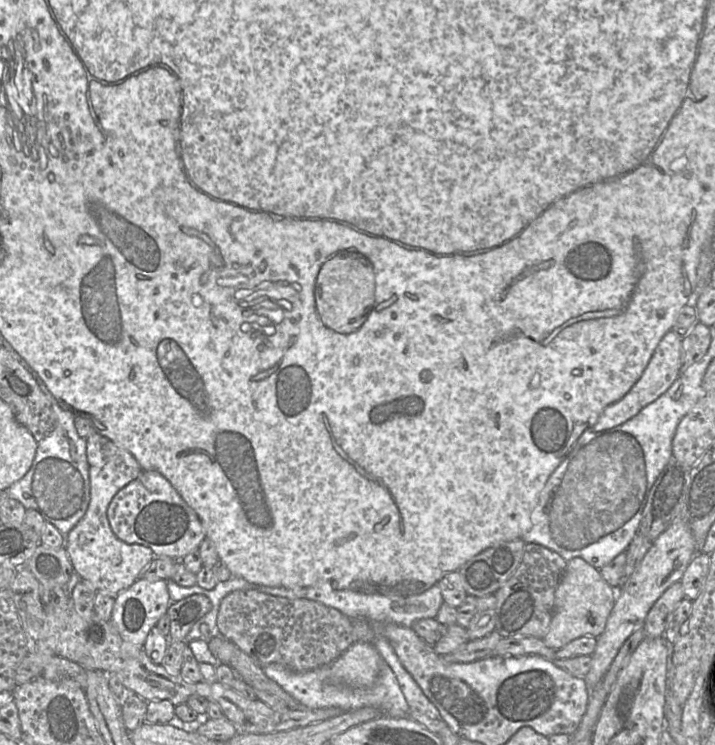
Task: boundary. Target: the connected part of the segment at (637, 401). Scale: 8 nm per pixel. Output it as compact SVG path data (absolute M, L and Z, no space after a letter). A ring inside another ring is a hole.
M673 331L667 332L655 348L646 368L632 388L618 401L607 406L595 425L595 431L604 431L619 426L637 415L645 406L655 401L675 382L681 373L684 353L681 336Z

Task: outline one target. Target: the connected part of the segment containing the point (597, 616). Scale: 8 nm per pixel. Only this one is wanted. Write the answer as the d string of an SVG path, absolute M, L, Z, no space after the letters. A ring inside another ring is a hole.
M576 557L567 561L565 572L555 592L554 615L544 637L546 646L557 651L577 638L600 636L615 605L617 594L617 589L610 586L600 571L584 559Z

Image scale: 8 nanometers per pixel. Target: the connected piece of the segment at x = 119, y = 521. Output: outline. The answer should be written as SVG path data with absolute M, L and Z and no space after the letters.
M142 471L135 480L120 489L109 503L107 518L111 530L119 540L146 546L155 557L182 560L189 552L197 550L206 539L198 515L169 480L157 471Z

